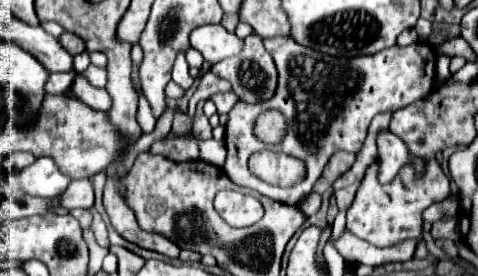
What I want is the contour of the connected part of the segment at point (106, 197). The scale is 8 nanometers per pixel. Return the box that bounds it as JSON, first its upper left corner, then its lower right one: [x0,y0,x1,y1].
[103,179,179,259]

